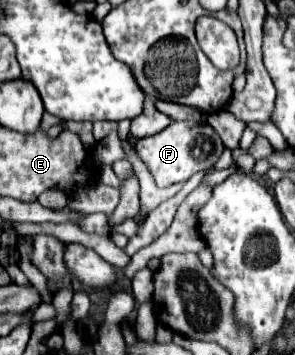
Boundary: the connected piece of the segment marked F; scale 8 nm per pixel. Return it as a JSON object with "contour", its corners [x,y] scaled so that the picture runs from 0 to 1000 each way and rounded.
{"contour":[[[583,344],[549,372],[522,377],[522,383],[475,389],[461,400],[461,428],[481,445],[481,456],[502,468],[502,479],[515,485],[529,518],[542,530],[563,530],[576,518],[631,513],[664,485],[685,485],[685,479],[719,473],[739,456],[739,445],[753,439],[759,411],[753,411],[746,383],[705,349]]]}

